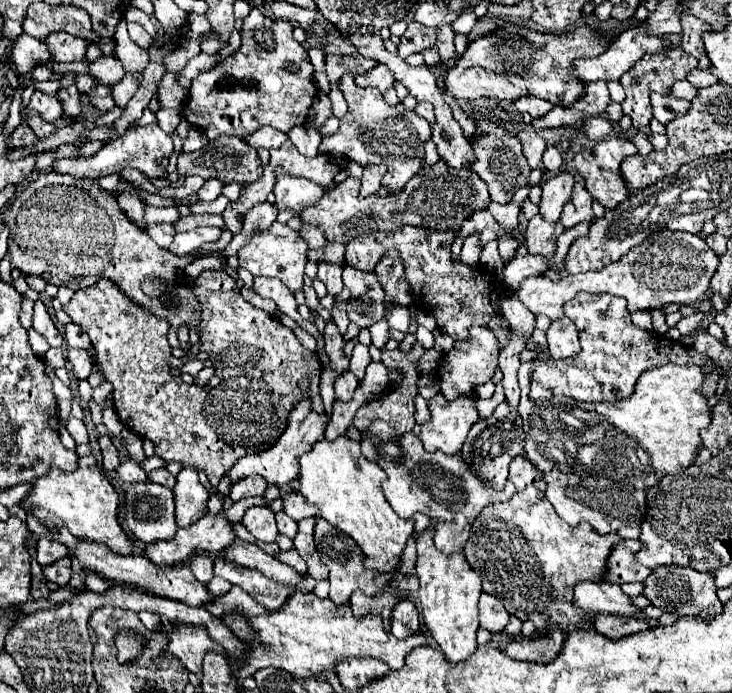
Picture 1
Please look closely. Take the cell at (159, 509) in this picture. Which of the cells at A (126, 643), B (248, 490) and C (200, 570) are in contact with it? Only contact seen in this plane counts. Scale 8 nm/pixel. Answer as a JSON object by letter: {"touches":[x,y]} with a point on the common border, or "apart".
{"A":"apart","B":"apart","C":"apart"}

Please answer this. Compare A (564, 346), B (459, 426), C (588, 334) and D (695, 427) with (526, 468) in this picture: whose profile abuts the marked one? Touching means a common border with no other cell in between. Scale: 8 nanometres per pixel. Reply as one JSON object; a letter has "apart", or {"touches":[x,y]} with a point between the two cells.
{"A":"apart","B":"apart","C":"apart","D":{"touches":[533,463]}}

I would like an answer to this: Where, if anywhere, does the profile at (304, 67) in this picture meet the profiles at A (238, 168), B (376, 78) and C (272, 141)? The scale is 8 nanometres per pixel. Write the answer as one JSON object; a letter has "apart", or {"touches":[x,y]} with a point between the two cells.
{"A":{"touches":[227,135]},"B":"apart","C":{"touches":[268,125]}}

